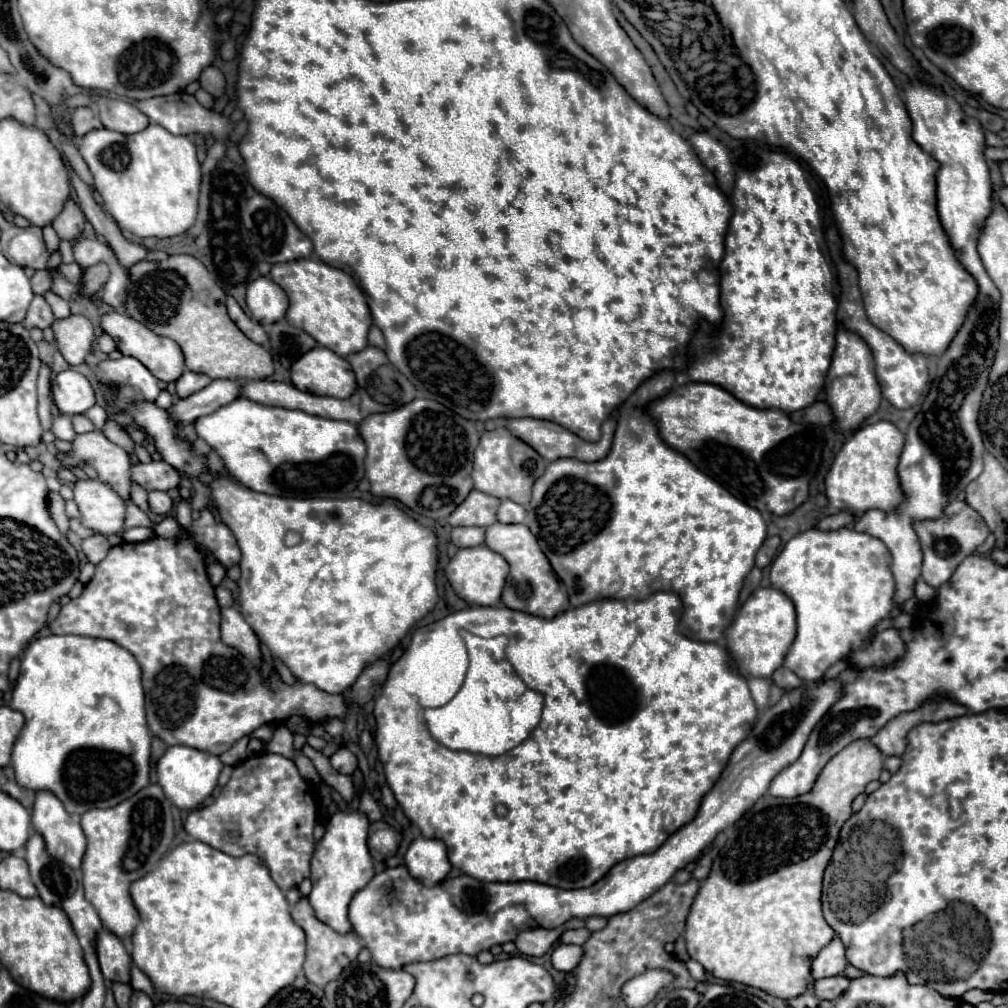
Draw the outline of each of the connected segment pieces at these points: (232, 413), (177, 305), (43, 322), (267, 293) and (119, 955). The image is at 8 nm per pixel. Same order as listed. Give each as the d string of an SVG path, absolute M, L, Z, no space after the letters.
M237 398L229 406L221 406L213 414L197 418L195 432L219 454L227 474L255 492L283 498L341 498L355 490L357 482L365 476L365 442L359 436L357 426L349 422L311 416L301 410L261 406L257 402Z
M169 256L159 262L143 260L133 264L129 268L125 308L133 320L159 336L175 340L183 350L187 370L207 374L209 378L237 380L273 376L271 354L241 334L227 314L225 292L193 256Z
M35 294L31 306L29 306L29 312L27 312L27 318L25 318L25 326L35 326L35 328L47 328L55 322L55 316L51 312L51 306L45 302L45 298L41 294Z
M259 276L247 288L247 306L257 322L261 322L263 326L271 326L285 318L289 302L281 286L277 286L271 278Z
M103 930L97 936L97 954L99 954L99 964L105 980L111 982L123 982L129 984L131 980L131 956L123 948L121 940Z

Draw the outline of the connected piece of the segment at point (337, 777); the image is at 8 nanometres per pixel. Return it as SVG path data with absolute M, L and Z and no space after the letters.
M305 746L303 748L303 754L311 758L313 766L317 768L317 772L321 774L321 778L333 786L345 802L351 802L353 796L355 796L355 786L353 786L353 776L347 776L347 774L337 774L337 770L333 770L333 766L329 764L329 758L323 756L319 750L313 750L311 746Z

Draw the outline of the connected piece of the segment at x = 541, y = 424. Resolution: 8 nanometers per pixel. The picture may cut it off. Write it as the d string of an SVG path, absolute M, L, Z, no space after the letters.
M617 410L603 422L603 434L597 442L585 442L579 436L575 436L573 432L565 430L563 426L549 422L549 420L535 420L535 418L513 418L507 420L507 428L521 438L523 442L527 442L529 446L533 446L543 458L547 460L557 460L557 458L577 458L581 462L597 462L601 458L605 458L605 454L609 454L611 450L611 442L613 442L613 434L617 428Z

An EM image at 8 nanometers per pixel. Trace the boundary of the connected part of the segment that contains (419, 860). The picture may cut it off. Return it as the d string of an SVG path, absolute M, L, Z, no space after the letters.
M417 838L411 842L405 854L405 866L423 886L439 884L451 870L445 844L431 838Z

